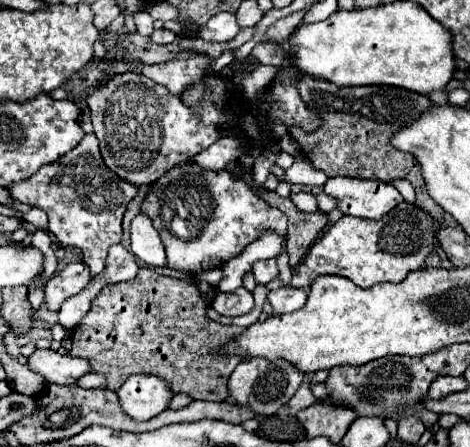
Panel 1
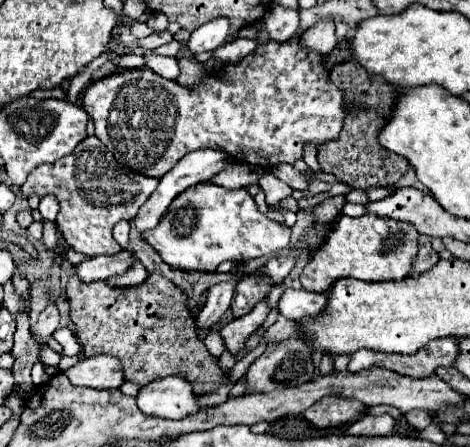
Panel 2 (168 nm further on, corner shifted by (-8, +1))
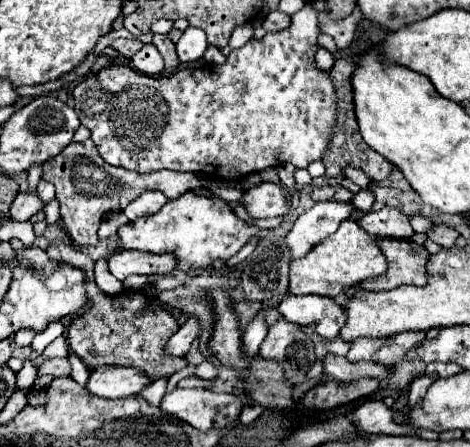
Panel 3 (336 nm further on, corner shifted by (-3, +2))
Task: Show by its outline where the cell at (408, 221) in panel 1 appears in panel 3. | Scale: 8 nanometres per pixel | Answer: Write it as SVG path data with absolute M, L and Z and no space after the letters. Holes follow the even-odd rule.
M345 219L339 229L327 241L323 241L323 245L317 245L317 249L311 251L307 257L291 261L289 293L337 297L345 289L365 279L375 279L377 275L383 275L387 271L387 259L375 239L379 237L367 233L355 219Z

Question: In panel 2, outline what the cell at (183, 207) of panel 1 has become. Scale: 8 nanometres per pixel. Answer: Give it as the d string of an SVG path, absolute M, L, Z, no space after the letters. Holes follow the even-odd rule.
M200 182L174 198L168 212L160 220L160 226L142 234L142 238L172 268L184 272L216 272L218 264L224 260L246 262L288 248L290 228L260 214L246 188L226 190L222 186Z

